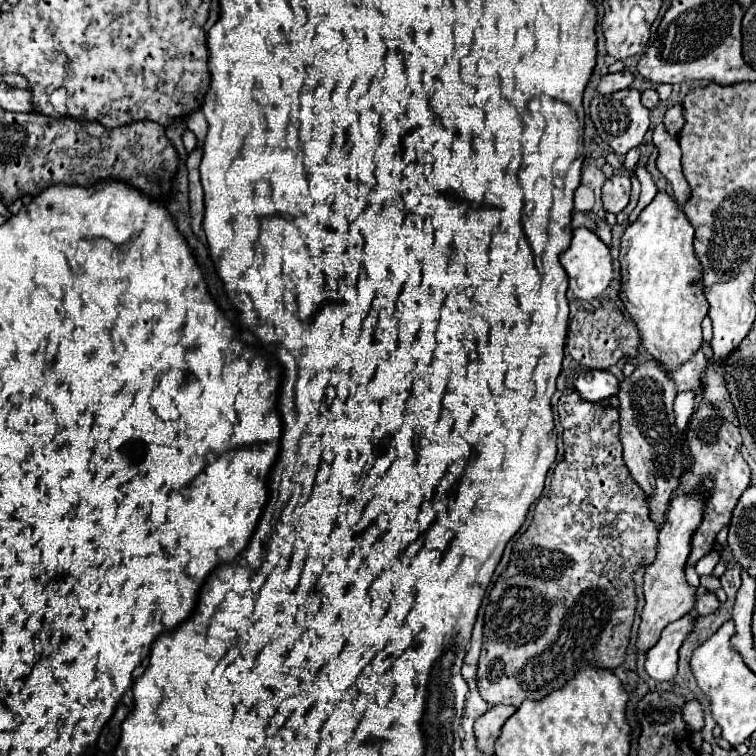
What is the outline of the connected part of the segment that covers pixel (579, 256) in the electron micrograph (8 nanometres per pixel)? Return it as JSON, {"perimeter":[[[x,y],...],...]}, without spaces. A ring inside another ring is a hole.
{"perimeter":[[[575,228],[573,230],[573,240],[569,248],[559,256],[567,276],[569,276],[569,290],[575,294],[579,300],[593,300],[597,298],[611,282],[613,278],[613,266],[611,266],[611,256],[609,256],[609,246],[603,244],[591,230],[587,228]]]}

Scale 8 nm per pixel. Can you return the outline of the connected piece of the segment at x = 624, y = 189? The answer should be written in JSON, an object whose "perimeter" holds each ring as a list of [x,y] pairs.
{"perimeter":[[[613,174],[603,184],[603,208],[613,214],[621,212],[629,202],[629,192],[631,192],[629,176]]]}

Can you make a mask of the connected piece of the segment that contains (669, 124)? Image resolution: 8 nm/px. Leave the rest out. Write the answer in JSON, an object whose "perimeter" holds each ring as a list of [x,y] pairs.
{"perimeter":[[[675,105],[670,108],[665,114],[663,124],[669,134],[678,135],[685,124],[682,105]]]}

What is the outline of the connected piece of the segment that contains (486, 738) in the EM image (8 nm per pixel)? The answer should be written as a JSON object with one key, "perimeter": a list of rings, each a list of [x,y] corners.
{"perimeter":[[[497,704],[493,708],[489,708],[483,716],[479,716],[475,720],[475,738],[477,738],[477,748],[485,754],[493,754],[493,744],[499,738],[501,726],[505,724],[505,720],[515,712],[515,706],[505,706],[505,704]]]}

